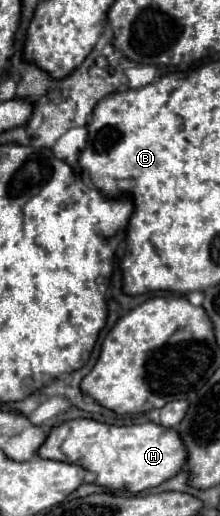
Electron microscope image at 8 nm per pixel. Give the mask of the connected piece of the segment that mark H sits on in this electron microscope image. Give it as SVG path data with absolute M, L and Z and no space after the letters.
M94 419L64 421L48 433L36 455L78 465L96 475L94 485L112 491L126 489L130 493L158 487L184 469L184 443L180 443L180 435L176 435L174 429L166 429L150 421L124 427L104 425Z

